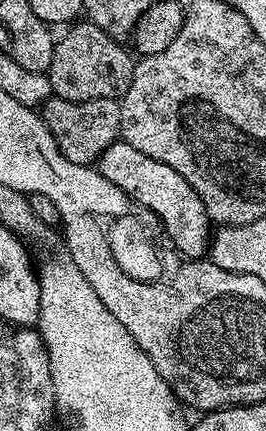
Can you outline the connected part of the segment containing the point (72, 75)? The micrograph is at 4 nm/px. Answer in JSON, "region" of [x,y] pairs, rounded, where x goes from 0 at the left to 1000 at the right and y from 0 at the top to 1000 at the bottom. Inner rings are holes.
{"region":[[[331,46],[282,49],[252,70],[263,72],[237,88],[222,86],[207,95],[195,148],[180,165],[199,225],[274,237],[455,230],[481,195],[496,195],[511,151],[508,137],[489,137],[485,121],[459,109],[470,104]]]}

